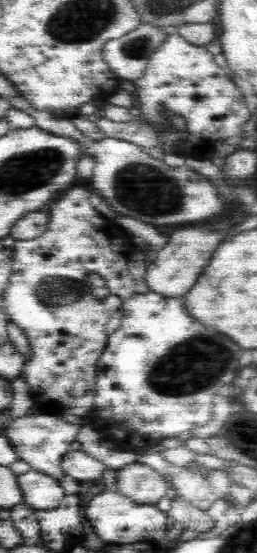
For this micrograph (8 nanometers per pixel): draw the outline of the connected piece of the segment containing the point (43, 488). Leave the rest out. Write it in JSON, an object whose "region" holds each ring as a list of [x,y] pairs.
{"region":[[[34,469],[20,475],[18,482],[23,491],[23,502],[35,510],[58,507],[66,495],[58,480]]]}

